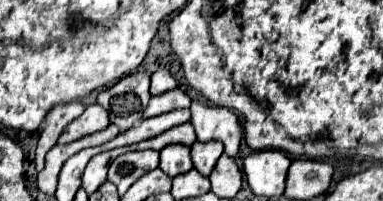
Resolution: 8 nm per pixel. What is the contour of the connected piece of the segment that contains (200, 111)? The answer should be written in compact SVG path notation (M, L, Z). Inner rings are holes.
M194 101L190 111L192 111L192 125L196 129L198 141L222 141L226 155L230 157L238 155L242 125L230 109Z

